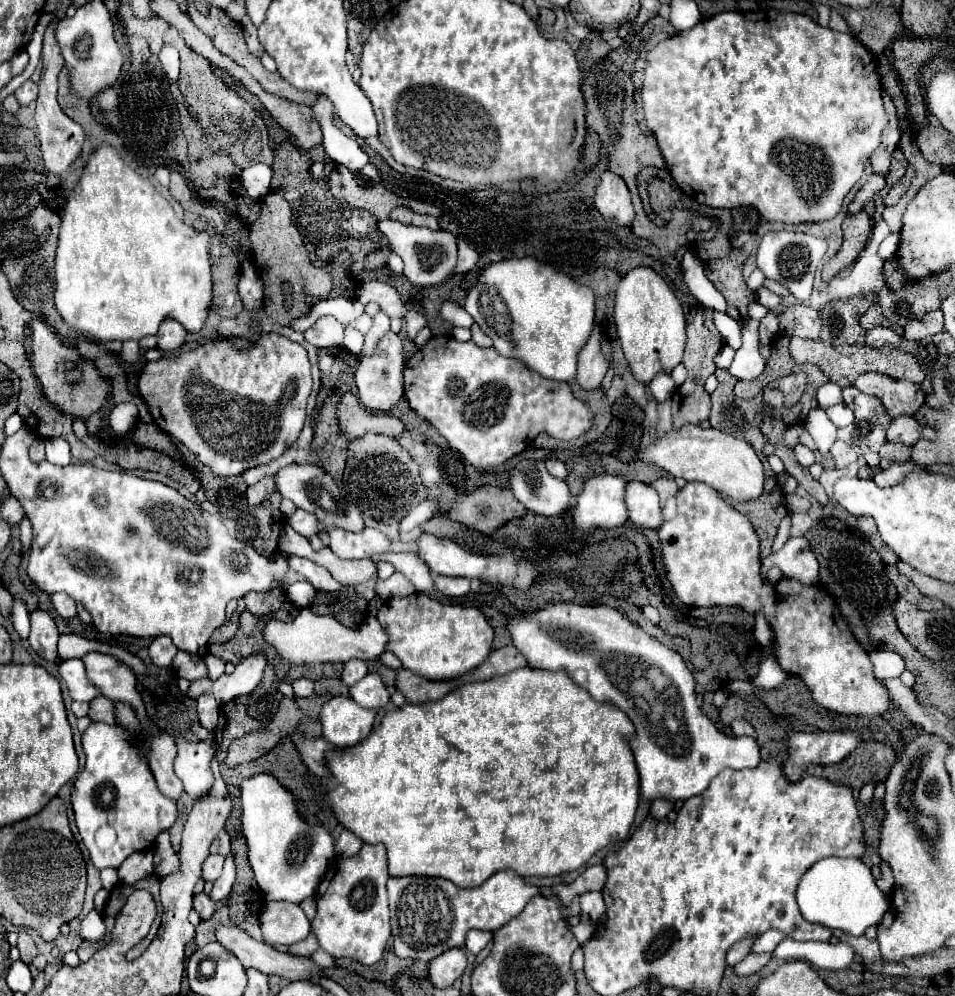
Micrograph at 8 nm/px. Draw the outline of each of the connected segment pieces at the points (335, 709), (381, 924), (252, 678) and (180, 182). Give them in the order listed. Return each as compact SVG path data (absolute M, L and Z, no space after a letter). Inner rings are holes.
M333 697L321 709L323 737L335 747L351 747L365 739L375 721L375 711L359 707L351 697Z
M363 845L355 857L337 857L317 891L317 915L311 923L319 945L331 957L349 957L375 965L391 937L387 905L387 853L383 845Z
M255 653L245 657L233 675L223 675L213 683L213 697L219 703L227 703L237 695L245 695L251 693L257 683L263 677L263 669L267 665L267 657L265 653Z
M171 173L171 185L169 185L169 191L171 195L179 201L179 203L187 203L193 199L187 183L185 183L185 177L181 173Z

